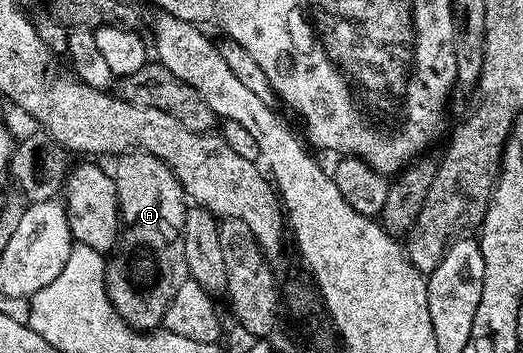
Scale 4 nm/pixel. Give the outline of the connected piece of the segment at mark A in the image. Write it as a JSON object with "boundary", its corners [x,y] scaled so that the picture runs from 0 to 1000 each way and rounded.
{"boundary":[[[250,425],[222,453],[212,473],[216,521],[224,538],[224,586],[231,595],[229,674],[201,748],[201,816],[216,870],[260,938],[291,943],[315,912],[315,890],[342,830],[342,807],[363,788],[352,728],[352,626],[358,555],[335,490],[304,445],[279,428]]]}

